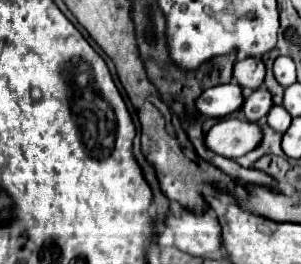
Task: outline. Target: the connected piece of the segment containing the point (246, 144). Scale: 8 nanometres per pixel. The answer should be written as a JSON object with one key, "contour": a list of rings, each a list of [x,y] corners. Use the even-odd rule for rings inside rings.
{"contour":[[[235,117],[223,119],[213,125],[211,131],[205,135],[205,145],[227,159],[237,159],[259,147],[261,139],[263,131],[259,123]]]}

